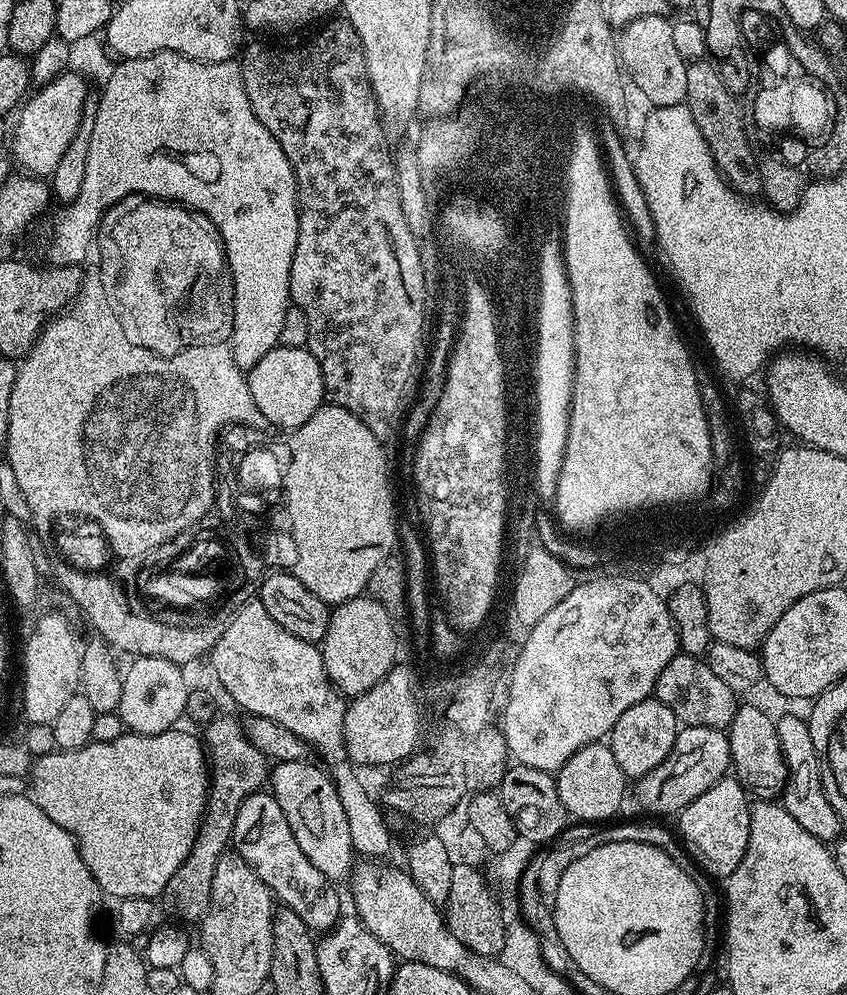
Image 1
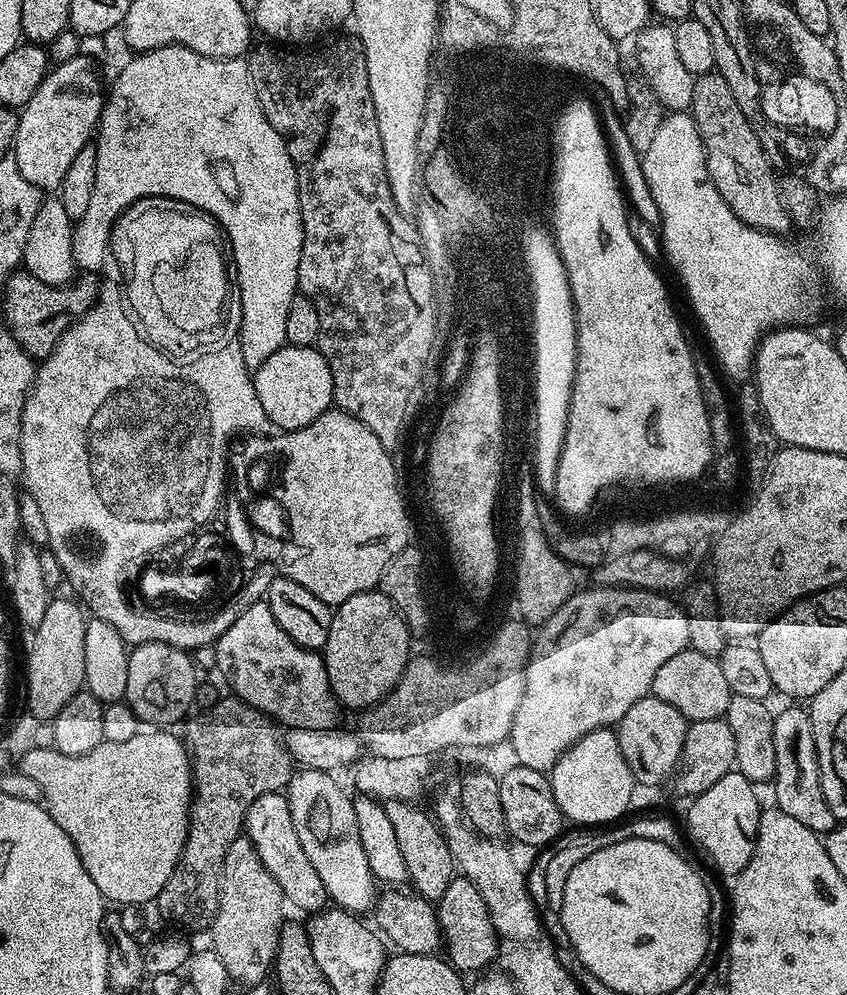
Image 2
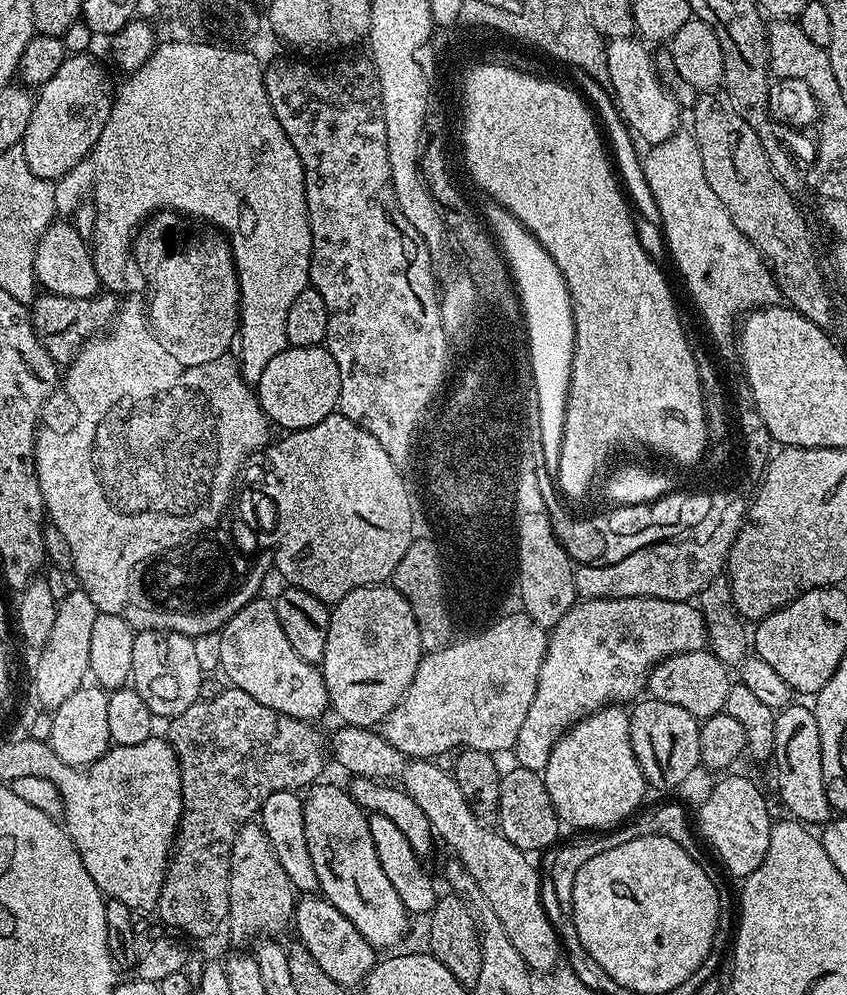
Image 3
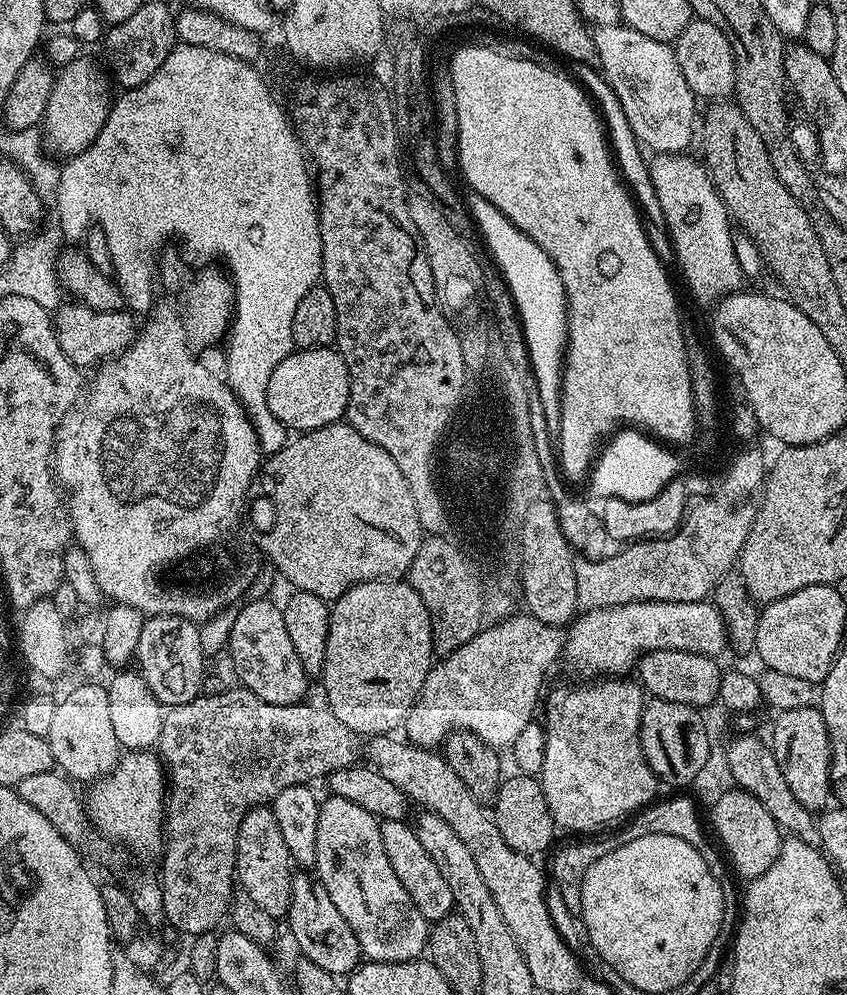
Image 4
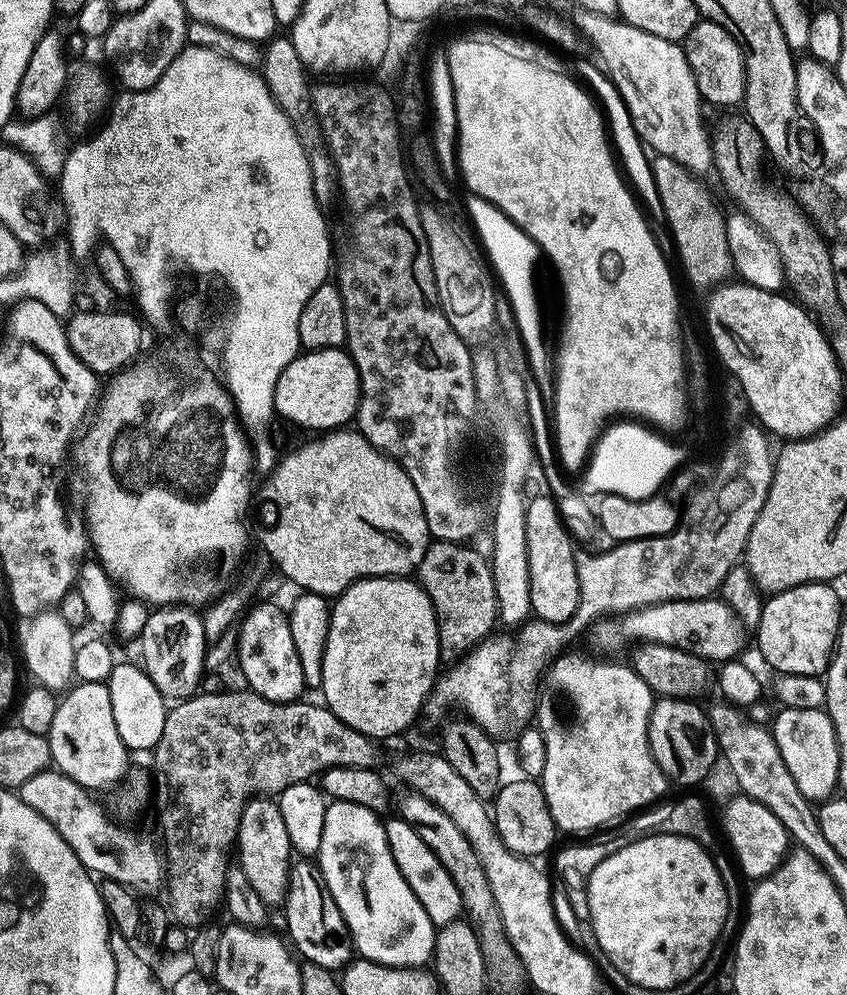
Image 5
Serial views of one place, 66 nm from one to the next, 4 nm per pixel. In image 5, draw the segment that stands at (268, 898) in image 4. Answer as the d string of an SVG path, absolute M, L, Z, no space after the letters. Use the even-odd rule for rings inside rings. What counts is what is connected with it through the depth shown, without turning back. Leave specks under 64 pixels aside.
M253 798L245 804L240 815L240 828L236 832L234 848L235 851L240 851L238 864L245 871L246 879L261 896L264 903L268 906L283 905L284 897L288 891L288 870L290 867L288 855L293 855L294 849L290 842L290 834L286 834L286 822L282 822L282 810L275 799Z

